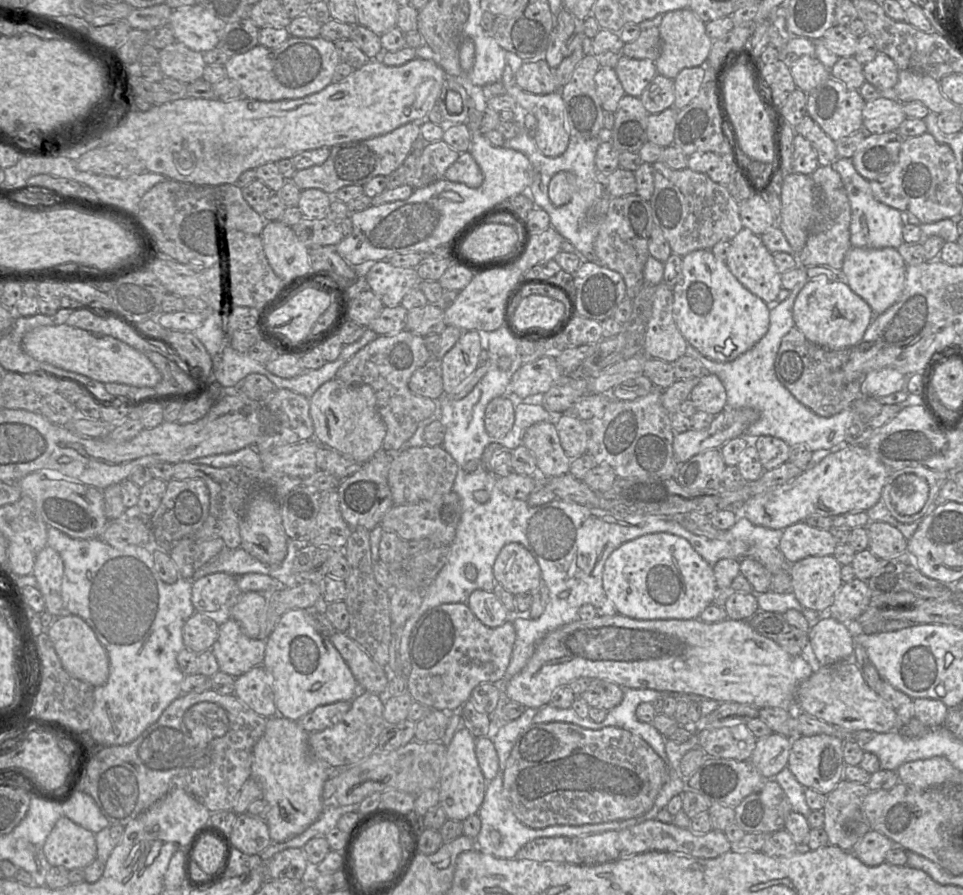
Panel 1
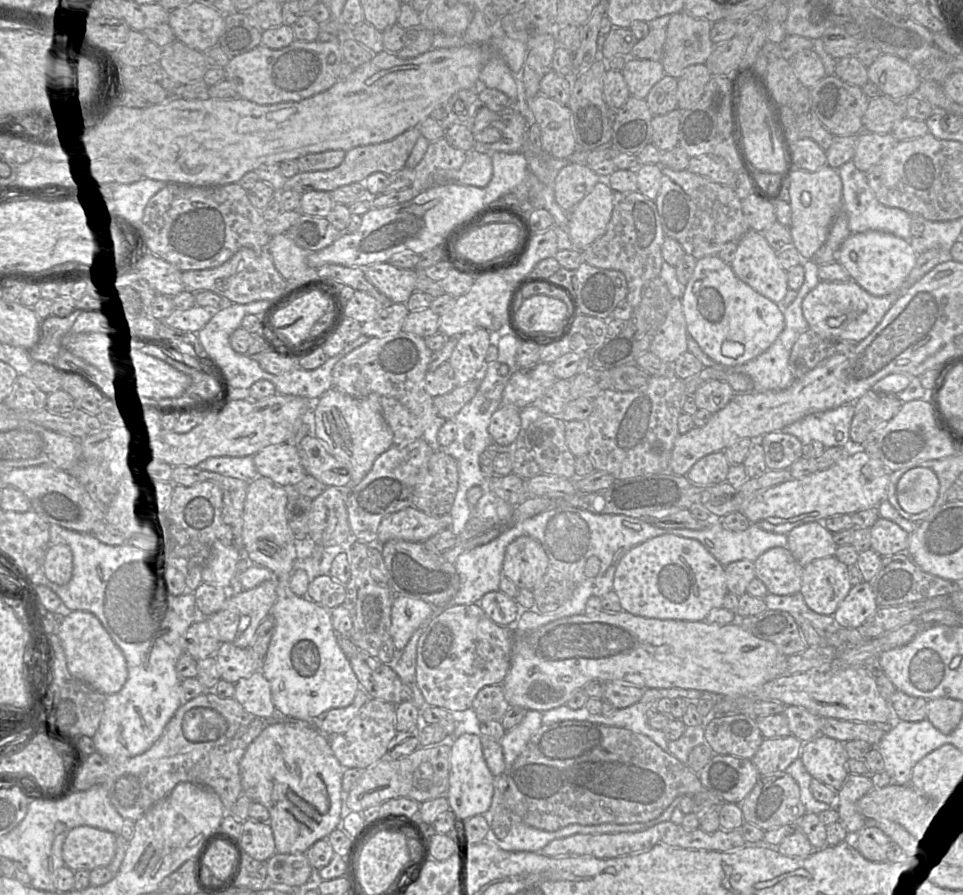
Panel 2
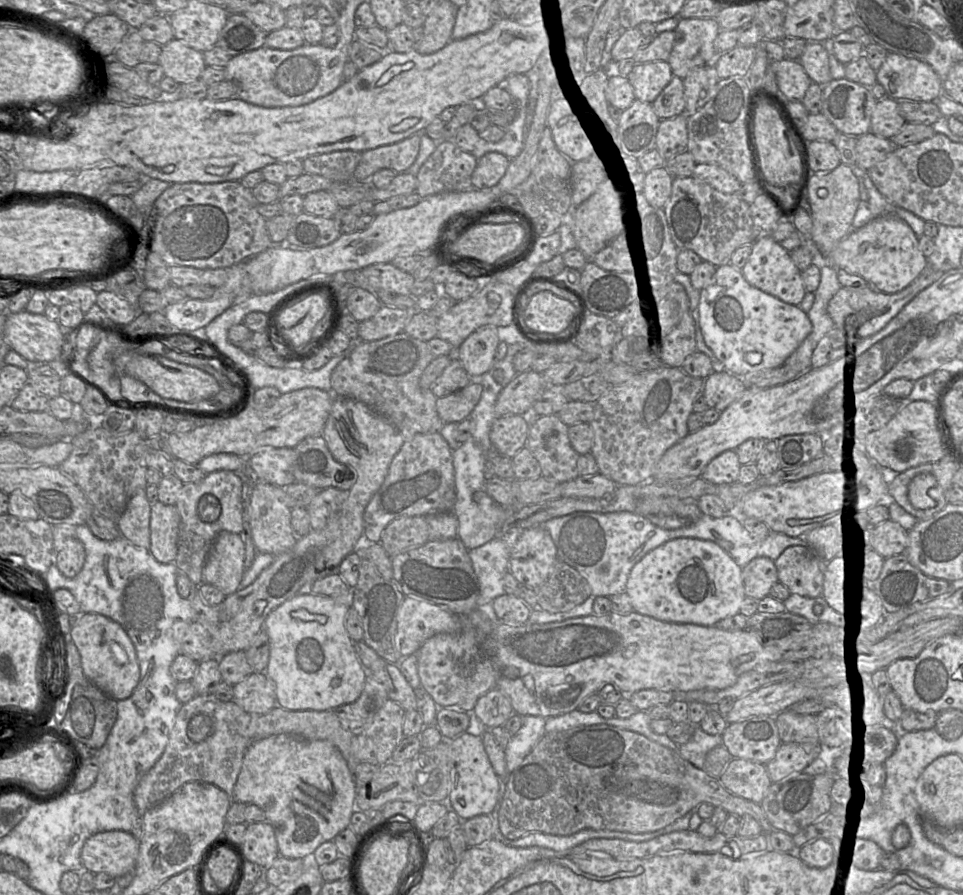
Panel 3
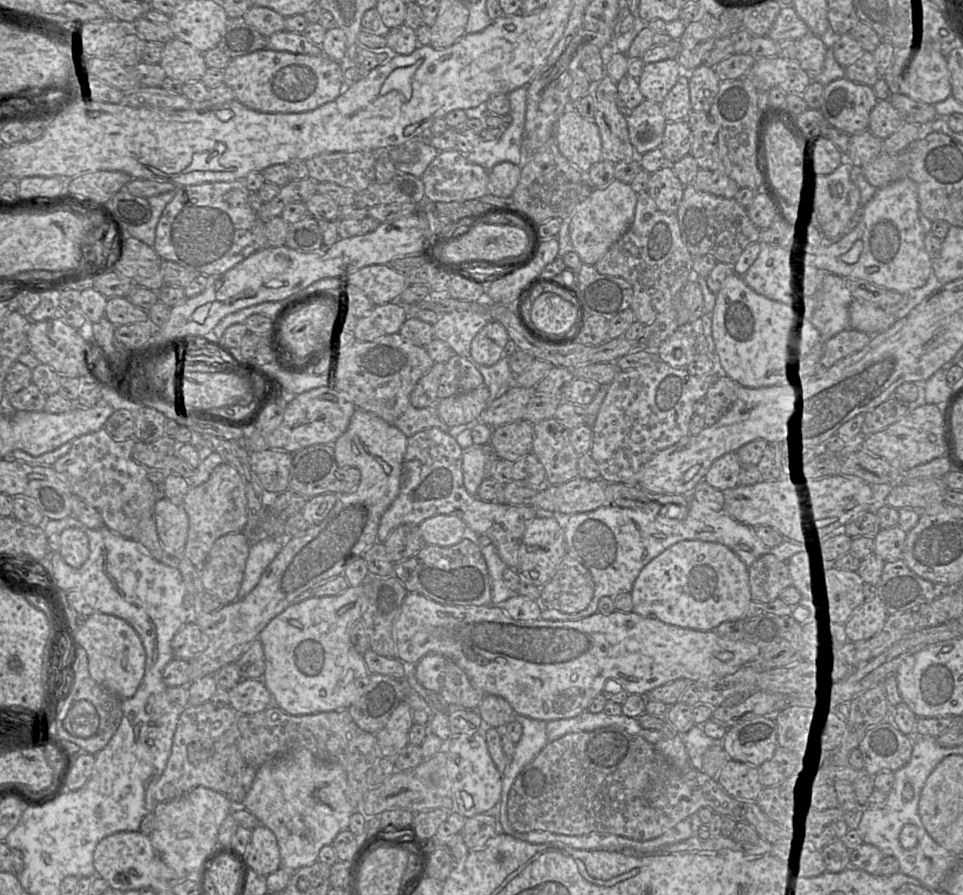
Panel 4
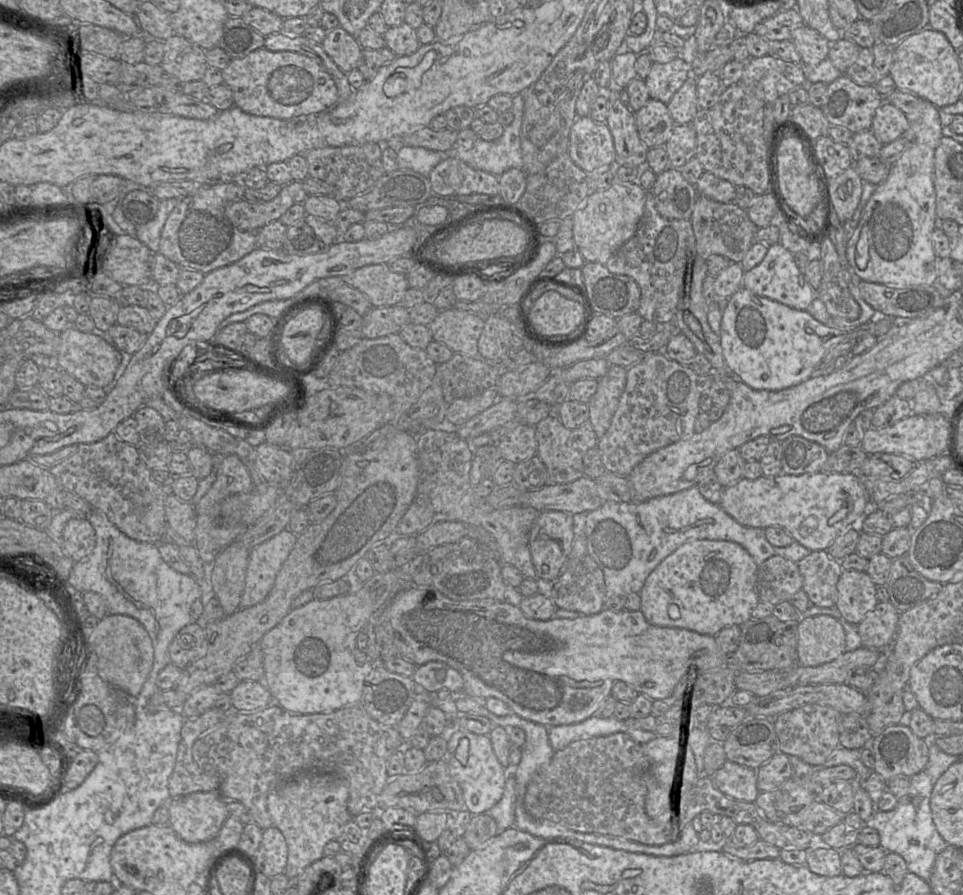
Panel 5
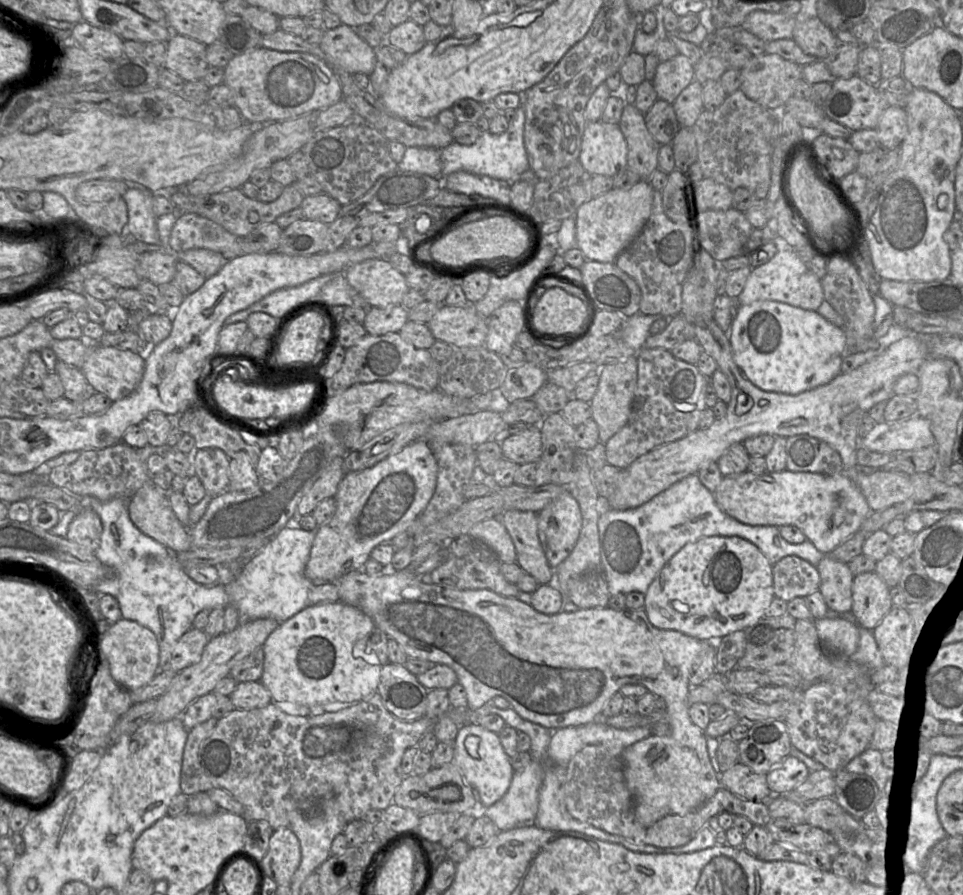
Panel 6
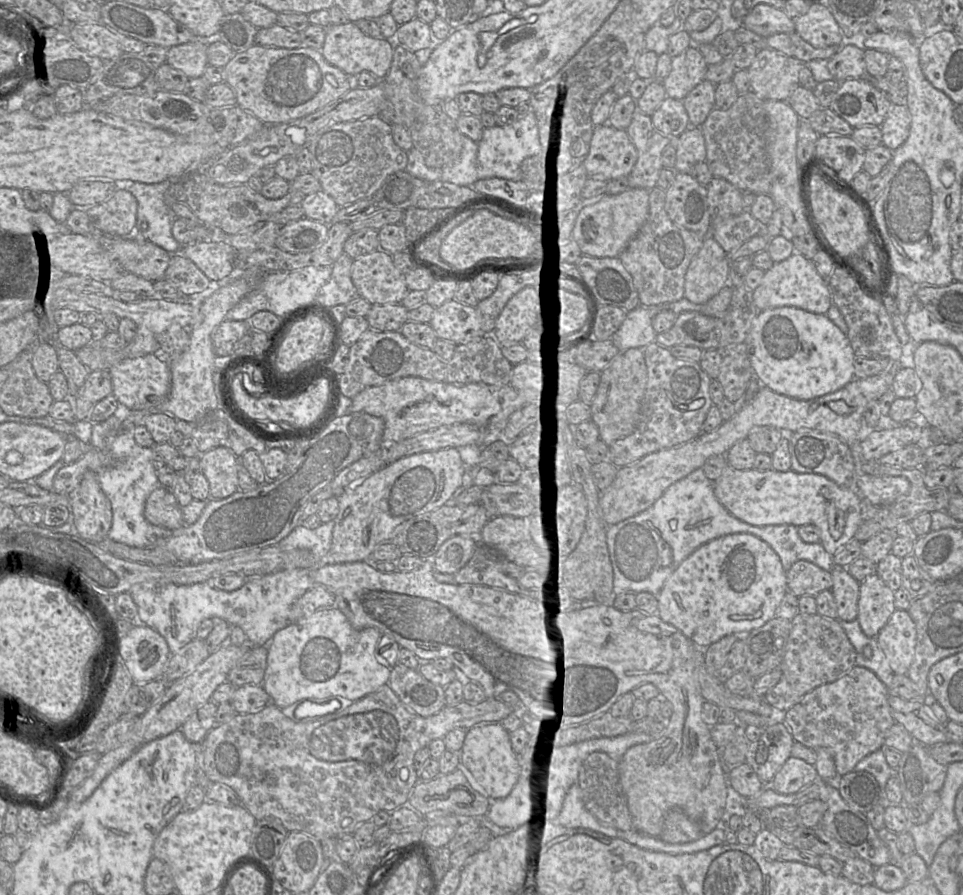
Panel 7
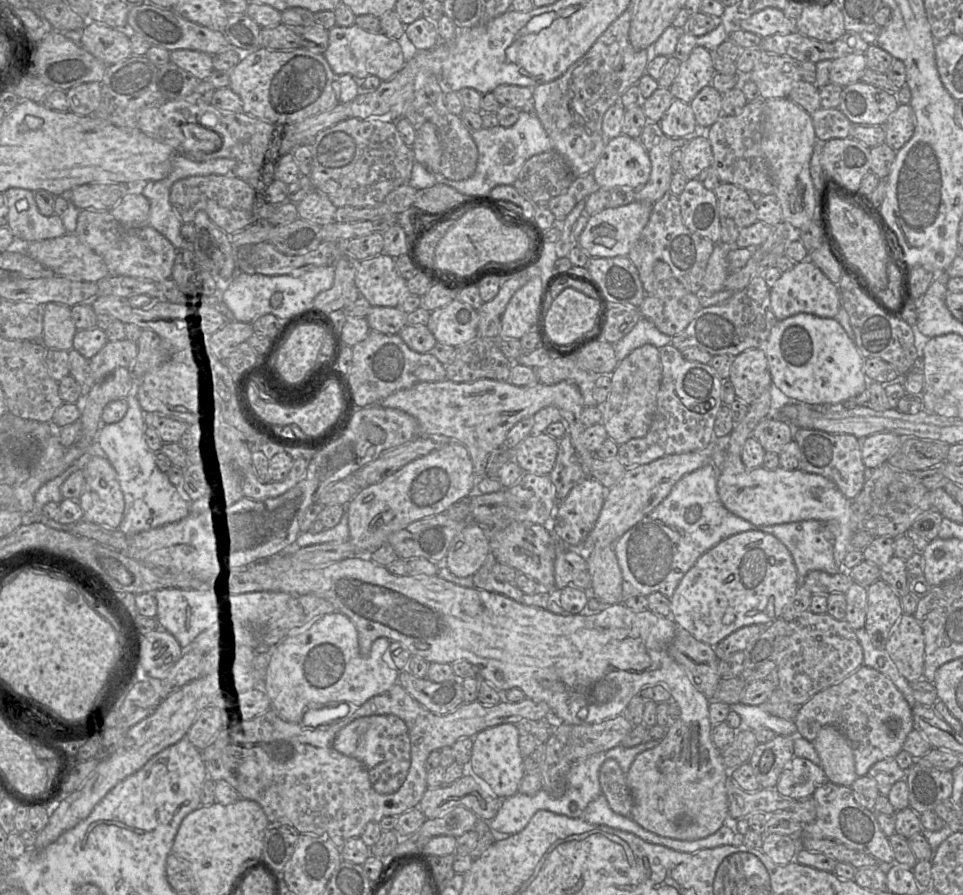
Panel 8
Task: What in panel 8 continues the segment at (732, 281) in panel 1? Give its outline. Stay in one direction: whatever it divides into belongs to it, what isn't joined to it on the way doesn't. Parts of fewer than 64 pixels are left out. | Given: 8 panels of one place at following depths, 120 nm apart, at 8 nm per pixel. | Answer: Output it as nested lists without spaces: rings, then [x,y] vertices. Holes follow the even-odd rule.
[[[799,313],[778,321],[759,348],[766,355],[773,384],[796,402],[807,405],[843,404],[861,395],[868,386],[863,372],[864,358],[835,318]]]

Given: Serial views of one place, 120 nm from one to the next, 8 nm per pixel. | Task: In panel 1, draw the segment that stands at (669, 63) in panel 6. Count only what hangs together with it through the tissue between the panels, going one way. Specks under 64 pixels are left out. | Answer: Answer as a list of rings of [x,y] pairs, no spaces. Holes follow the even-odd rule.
[[[620,55],[613,68],[625,91],[625,94],[640,97],[644,89],[658,74],[655,62],[649,59],[629,58]]]

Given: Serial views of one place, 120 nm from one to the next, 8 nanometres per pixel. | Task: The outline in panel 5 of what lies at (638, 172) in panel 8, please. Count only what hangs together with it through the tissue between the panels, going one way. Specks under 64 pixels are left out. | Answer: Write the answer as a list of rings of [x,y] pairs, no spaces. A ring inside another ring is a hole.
[[[589,116],[577,117],[570,131],[567,153],[587,174],[614,167],[615,147],[606,123],[595,122]]]

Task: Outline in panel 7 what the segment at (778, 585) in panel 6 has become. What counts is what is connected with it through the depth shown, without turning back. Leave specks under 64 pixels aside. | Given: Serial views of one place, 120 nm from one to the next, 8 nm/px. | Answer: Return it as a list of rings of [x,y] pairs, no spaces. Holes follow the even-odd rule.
[[[798,560],[786,571],[788,591],[797,597],[816,596],[823,590],[831,590],[831,572],[812,562]]]

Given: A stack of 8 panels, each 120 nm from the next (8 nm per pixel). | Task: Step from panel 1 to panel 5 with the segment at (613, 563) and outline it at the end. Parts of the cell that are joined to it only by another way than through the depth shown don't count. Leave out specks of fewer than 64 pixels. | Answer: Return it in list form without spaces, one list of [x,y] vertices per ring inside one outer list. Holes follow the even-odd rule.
[[[694,540],[688,541],[667,556],[647,577],[643,588],[639,592],[641,598],[640,611],[648,623],[660,627],[675,627],[697,632],[702,635],[716,636],[723,628],[731,625],[743,625],[751,619],[752,611],[760,602],[757,594],[757,570],[758,565],[751,555],[741,545],[722,540]]]

